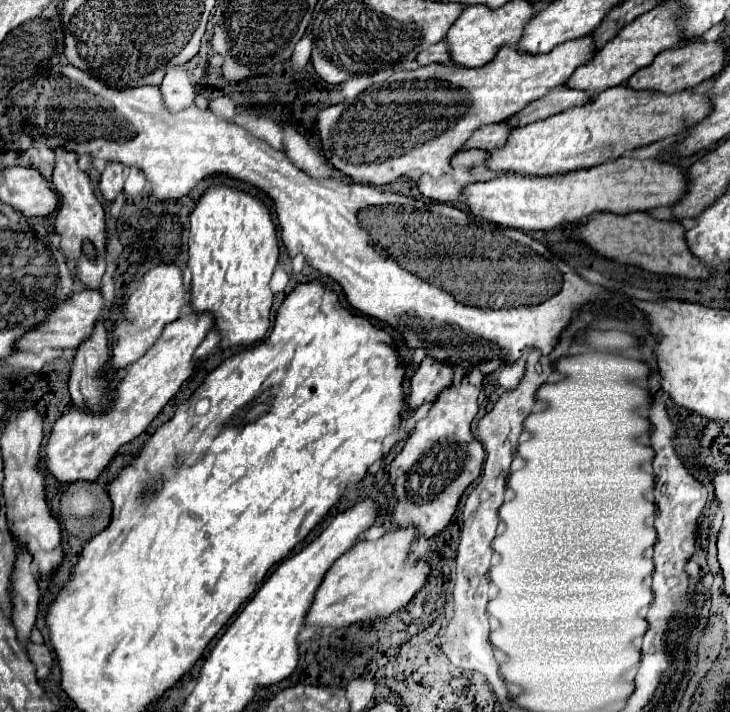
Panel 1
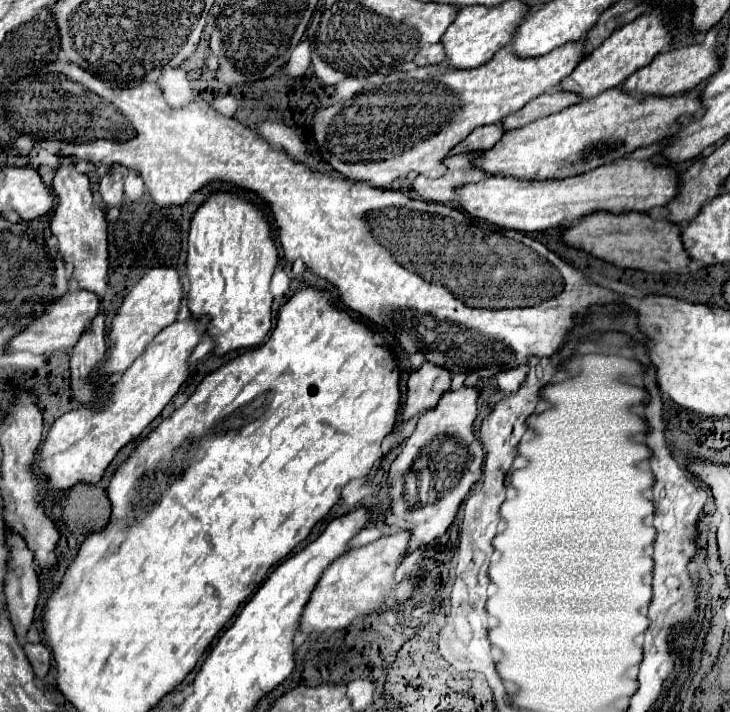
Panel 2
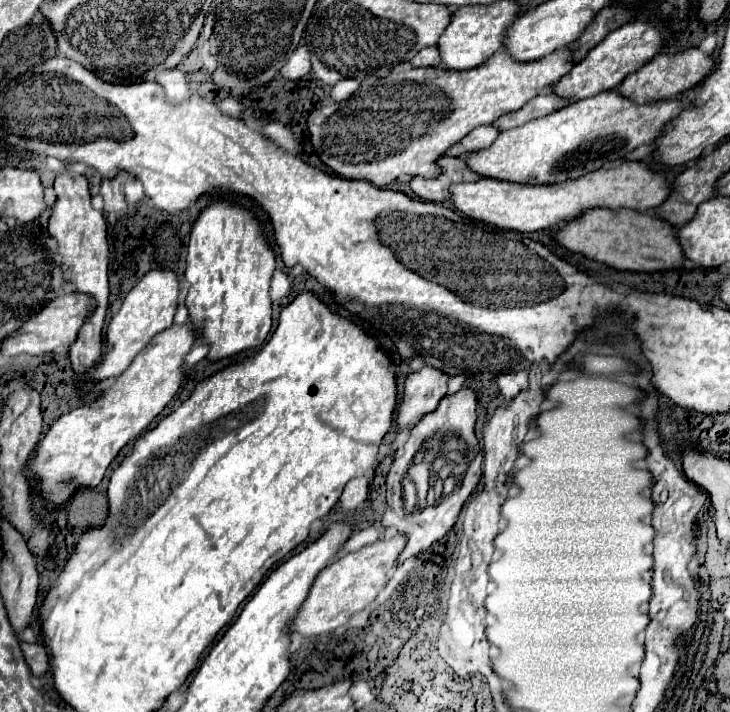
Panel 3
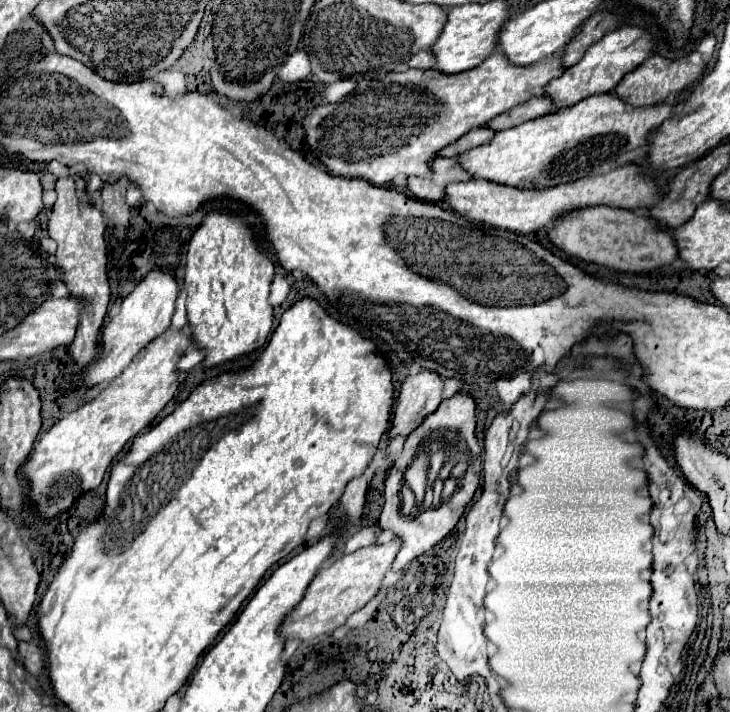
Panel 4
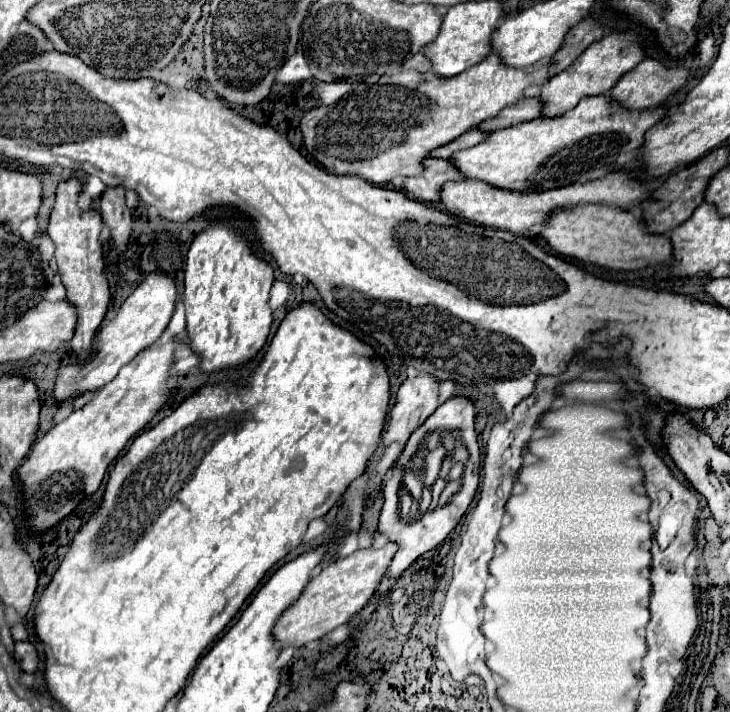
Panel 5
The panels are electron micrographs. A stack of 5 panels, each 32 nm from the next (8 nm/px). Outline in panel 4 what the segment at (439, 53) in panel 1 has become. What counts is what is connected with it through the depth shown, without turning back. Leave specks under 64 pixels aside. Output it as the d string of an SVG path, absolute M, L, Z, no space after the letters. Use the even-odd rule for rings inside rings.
M422 50L422 52L418 52L416 56L410 58L408 66L410 68L418 68L418 70L430 70L432 66L436 66L436 60L434 60L434 56L430 52Z

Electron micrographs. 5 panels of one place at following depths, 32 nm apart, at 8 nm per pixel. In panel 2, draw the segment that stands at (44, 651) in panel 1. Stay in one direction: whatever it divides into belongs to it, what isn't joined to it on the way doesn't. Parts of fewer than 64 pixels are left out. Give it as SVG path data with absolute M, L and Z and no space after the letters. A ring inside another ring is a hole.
M24 644L24 652L26 652L28 662L34 668L34 674L38 678L46 676L48 668L50 668L50 652L48 652L48 648L44 644Z

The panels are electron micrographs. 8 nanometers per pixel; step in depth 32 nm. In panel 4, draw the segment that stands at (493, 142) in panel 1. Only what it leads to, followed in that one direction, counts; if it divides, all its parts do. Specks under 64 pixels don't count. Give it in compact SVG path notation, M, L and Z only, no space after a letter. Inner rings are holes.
M474 128L470 132L466 132L460 140L456 140L454 144L448 144L446 148L442 148L438 152L438 156L444 156L444 158L452 158L452 156L458 156L460 152L466 152L470 148L476 148L480 144L486 144L488 140L492 140L494 136L494 130L488 130L488 128Z

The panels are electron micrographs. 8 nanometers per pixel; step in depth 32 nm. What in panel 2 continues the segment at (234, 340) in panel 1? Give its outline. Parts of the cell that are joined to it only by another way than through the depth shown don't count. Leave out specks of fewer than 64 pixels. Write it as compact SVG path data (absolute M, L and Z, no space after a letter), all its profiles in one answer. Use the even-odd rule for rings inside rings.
M214 192L196 210L188 242L188 308L200 320L208 318L206 334L214 340L214 354L224 356L240 348L256 348L272 328L270 278L278 264L270 224L264 212L236 192Z

